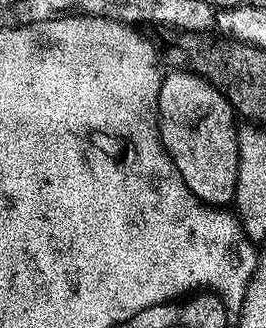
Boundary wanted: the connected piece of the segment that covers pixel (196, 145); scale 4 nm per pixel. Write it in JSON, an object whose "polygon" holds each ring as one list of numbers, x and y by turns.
{"polygon":[[175,68,164,73,163,83,157,96,155,113,159,128,159,142,163,145,163,150,185,188,194,198,212,208,226,207,233,198,232,190,238,162,239,142,237,129,235,130,236,115,233,113,231,103,214,87,206,83,200,74,193,74,189,70]]}

